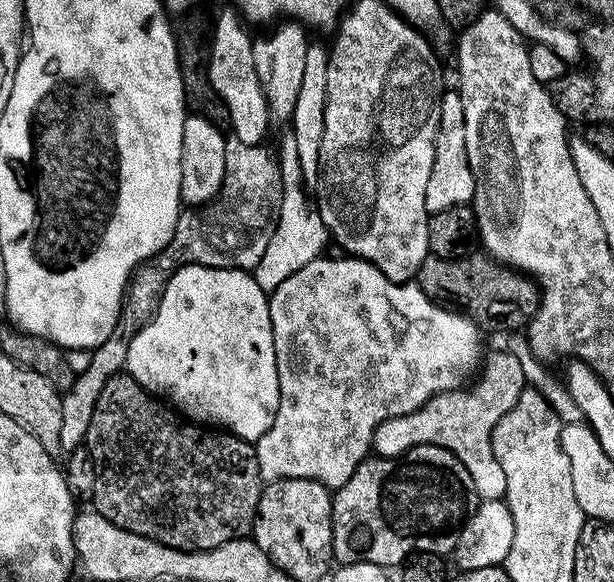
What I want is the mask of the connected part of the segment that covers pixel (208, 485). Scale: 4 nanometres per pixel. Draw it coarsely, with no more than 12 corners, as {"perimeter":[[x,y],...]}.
{"perimeter":[[128,372],[83,446],[92,511],[187,552],[252,533],[256,447]]}

